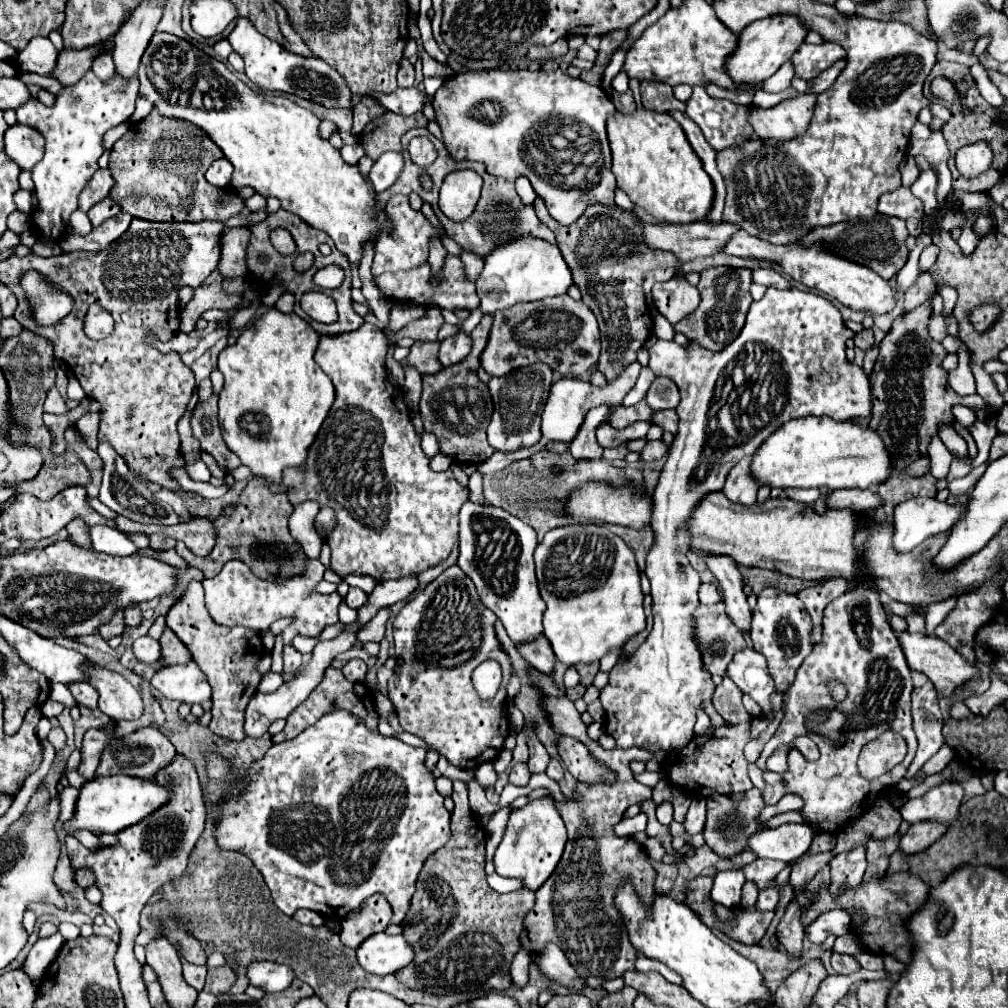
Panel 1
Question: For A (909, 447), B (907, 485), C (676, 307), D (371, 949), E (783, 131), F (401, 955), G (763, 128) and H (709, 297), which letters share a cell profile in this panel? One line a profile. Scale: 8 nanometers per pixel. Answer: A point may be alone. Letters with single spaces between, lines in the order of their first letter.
A B
C
D F
E G
H

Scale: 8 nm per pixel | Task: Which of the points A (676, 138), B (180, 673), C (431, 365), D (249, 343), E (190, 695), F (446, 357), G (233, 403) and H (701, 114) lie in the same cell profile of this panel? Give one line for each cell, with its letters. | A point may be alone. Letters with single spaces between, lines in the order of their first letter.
A
B E
C
D G
F
H

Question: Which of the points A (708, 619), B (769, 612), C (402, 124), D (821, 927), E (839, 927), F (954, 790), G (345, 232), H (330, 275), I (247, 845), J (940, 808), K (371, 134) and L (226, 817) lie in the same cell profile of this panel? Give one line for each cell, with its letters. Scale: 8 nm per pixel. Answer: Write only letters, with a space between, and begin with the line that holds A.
A
B
C K
D E
F J
G
H
I L

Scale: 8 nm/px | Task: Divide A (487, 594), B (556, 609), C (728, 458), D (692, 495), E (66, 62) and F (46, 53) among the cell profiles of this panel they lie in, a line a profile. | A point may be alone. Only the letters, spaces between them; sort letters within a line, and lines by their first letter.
A
B
C D
E
F

